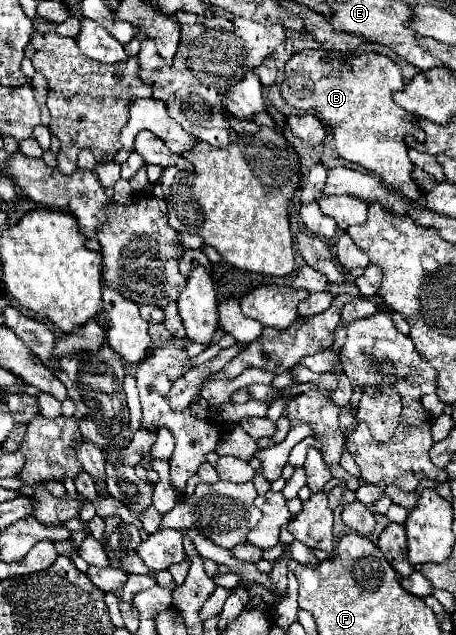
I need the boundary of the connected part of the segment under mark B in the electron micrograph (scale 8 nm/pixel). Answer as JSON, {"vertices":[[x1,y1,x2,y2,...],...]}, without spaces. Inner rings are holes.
{"vertices":[[303,50,293,54,293,58,285,64,285,80,281,82,281,98,307,112,317,112,317,116,329,124,335,140,335,148,341,158,351,160,365,170,377,174,383,178,387,186,393,186,395,190,401,190,403,196,411,200,411,194,417,198,421,196,417,184,411,178,413,164,407,156,407,144,405,144,405,134,411,130,411,134,419,128,419,122,413,114,403,110,393,102,393,92,401,90,405,80,397,68,397,64,383,56,383,54,361,54,361,56,345,56,345,54,323,54,323,50]]}

